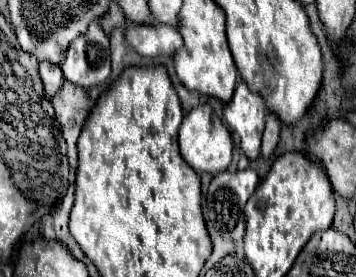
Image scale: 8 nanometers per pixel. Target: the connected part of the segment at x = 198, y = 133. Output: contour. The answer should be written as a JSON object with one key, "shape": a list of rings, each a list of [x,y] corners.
{"shape":[[[200,104],[192,108],[180,126],[180,154],[198,174],[218,174],[224,172],[232,162],[232,136],[226,124],[214,114],[210,104]]]}

